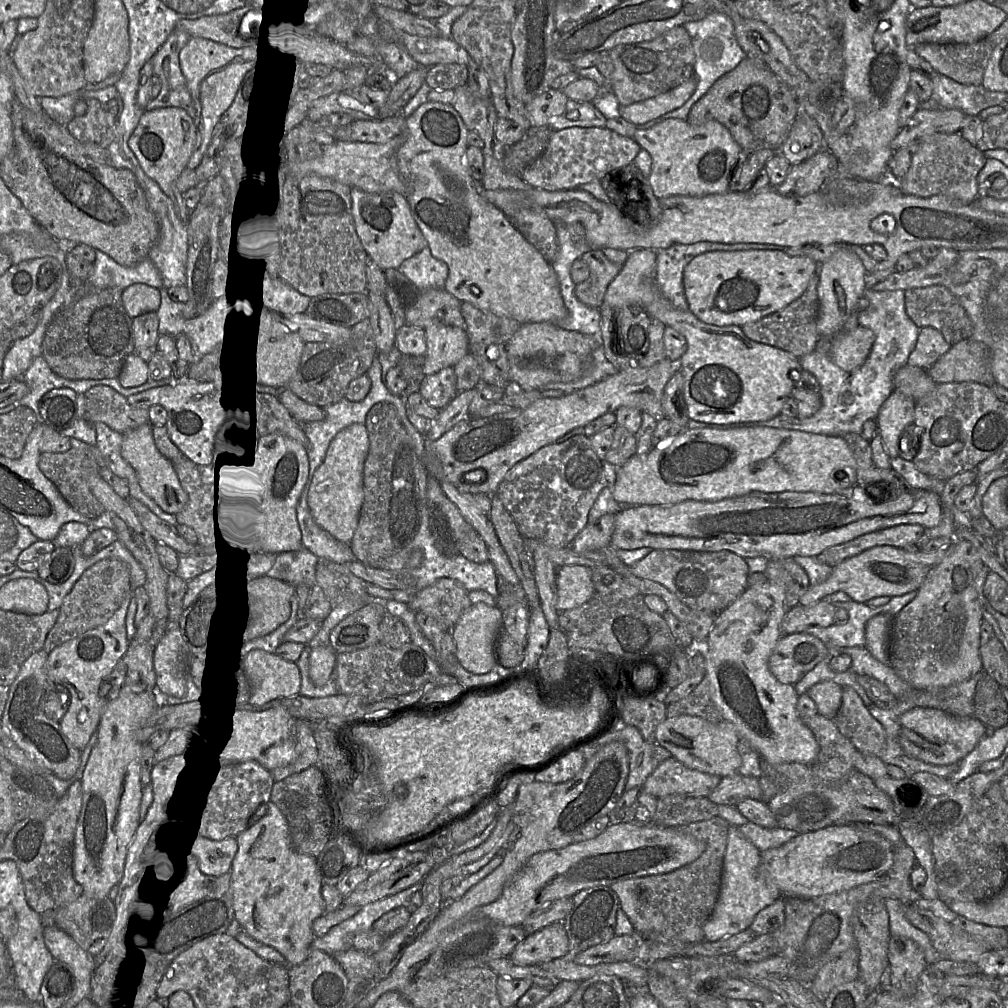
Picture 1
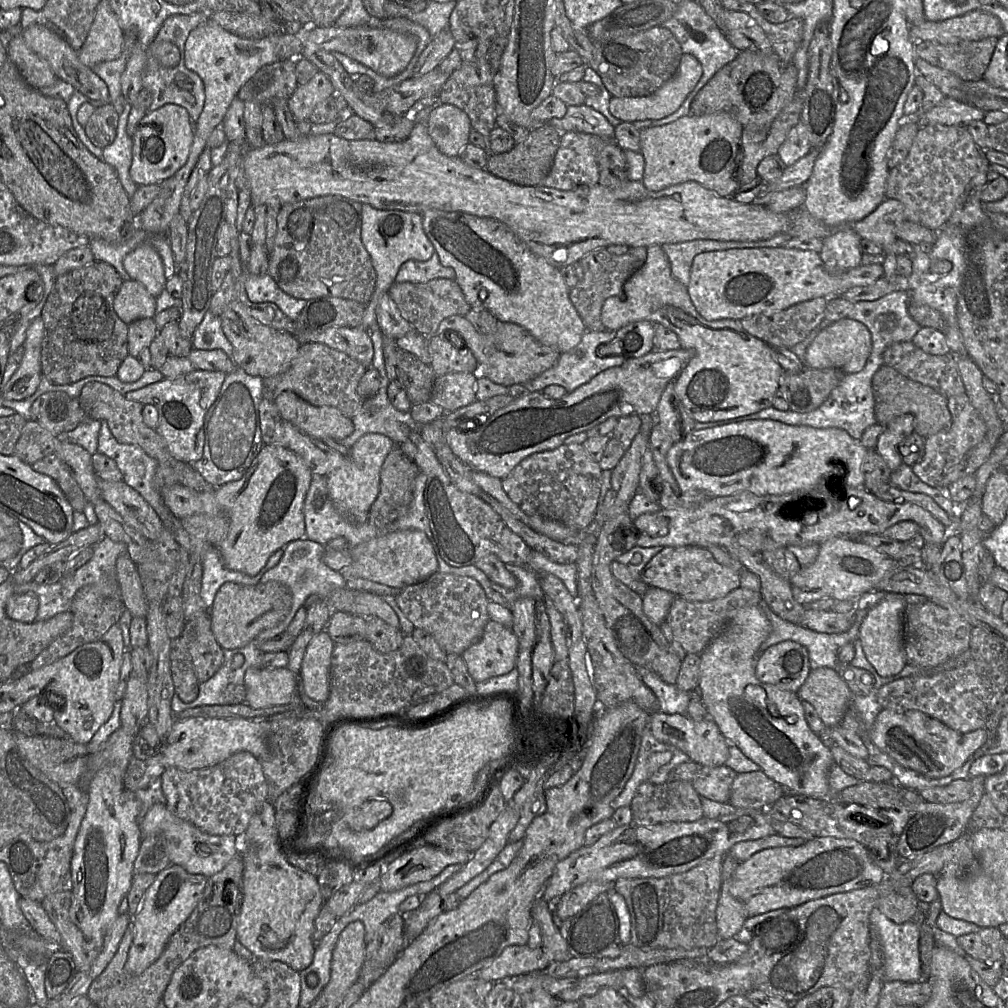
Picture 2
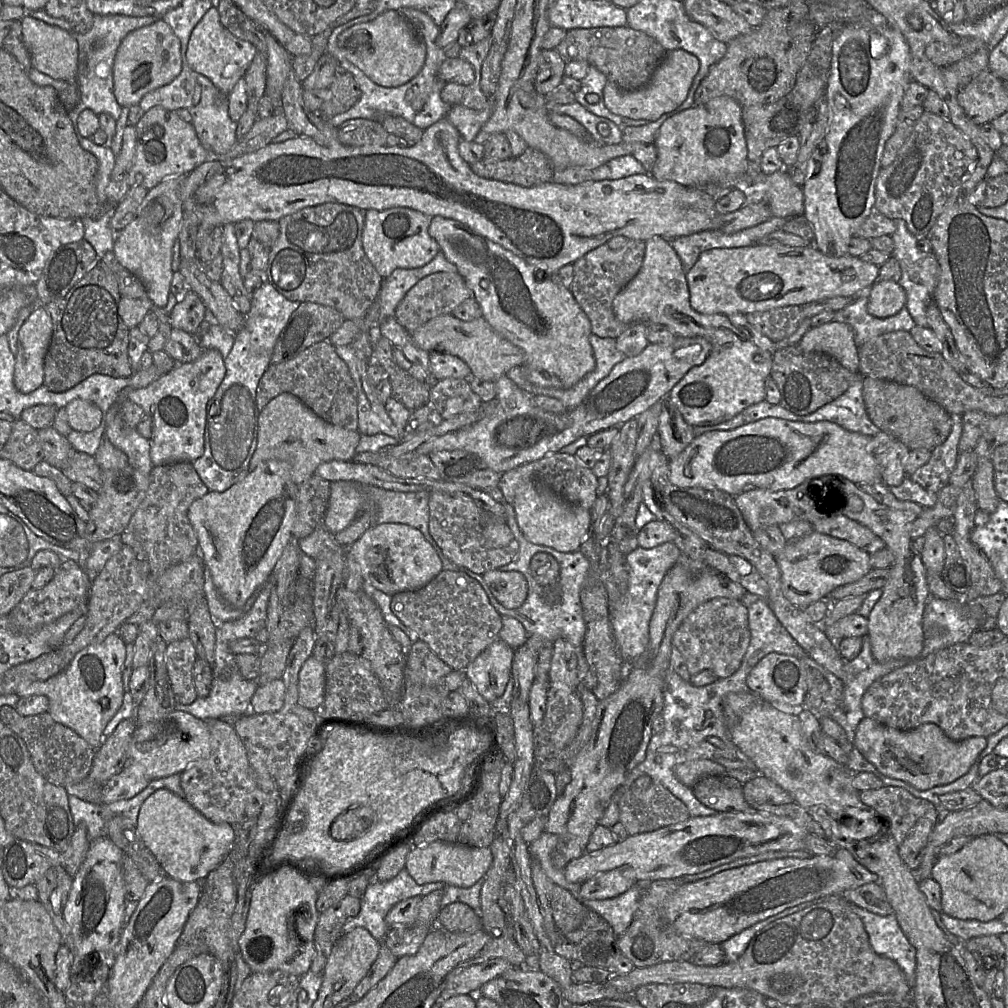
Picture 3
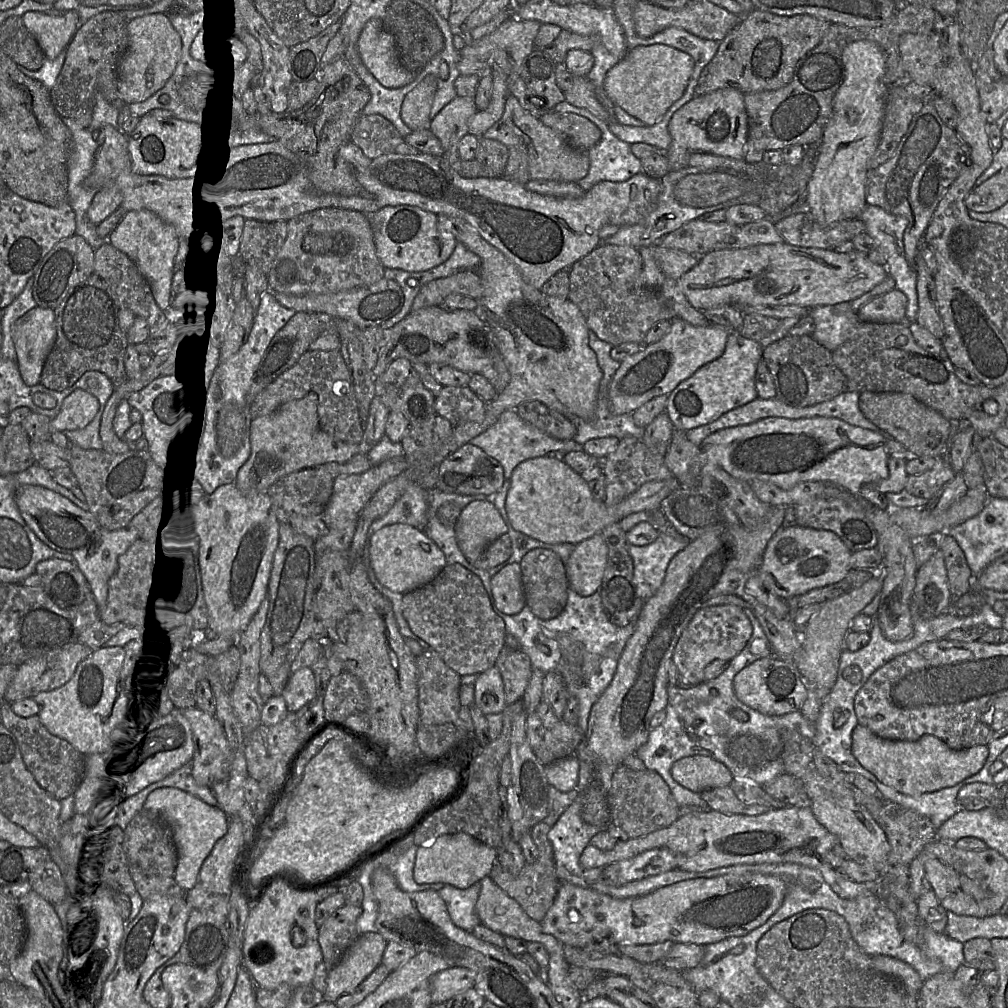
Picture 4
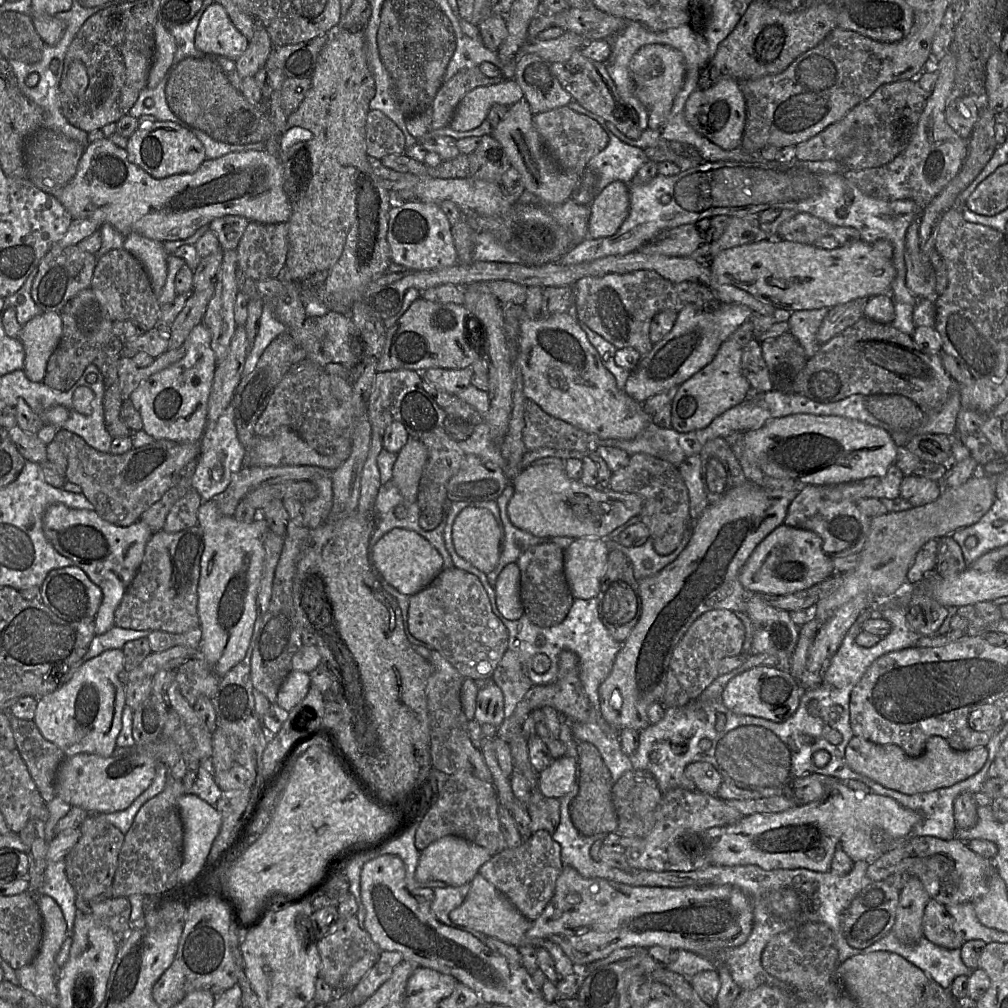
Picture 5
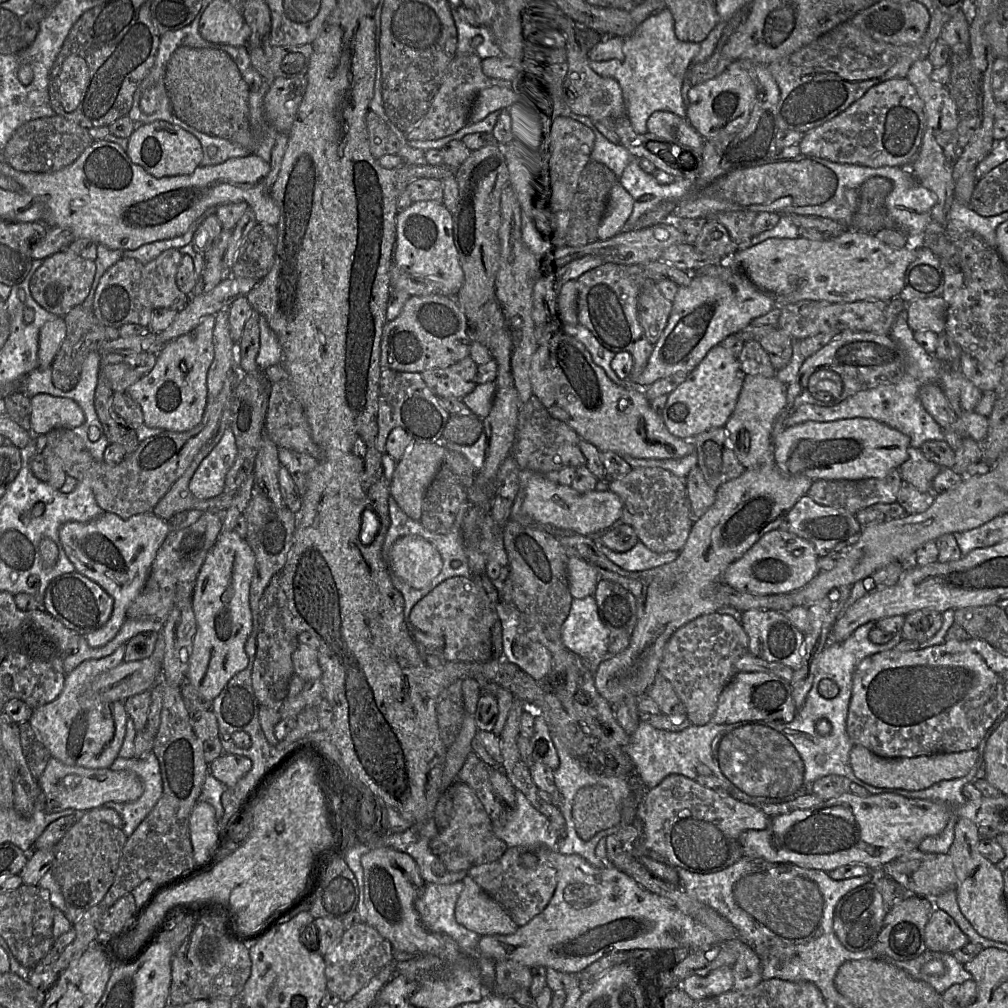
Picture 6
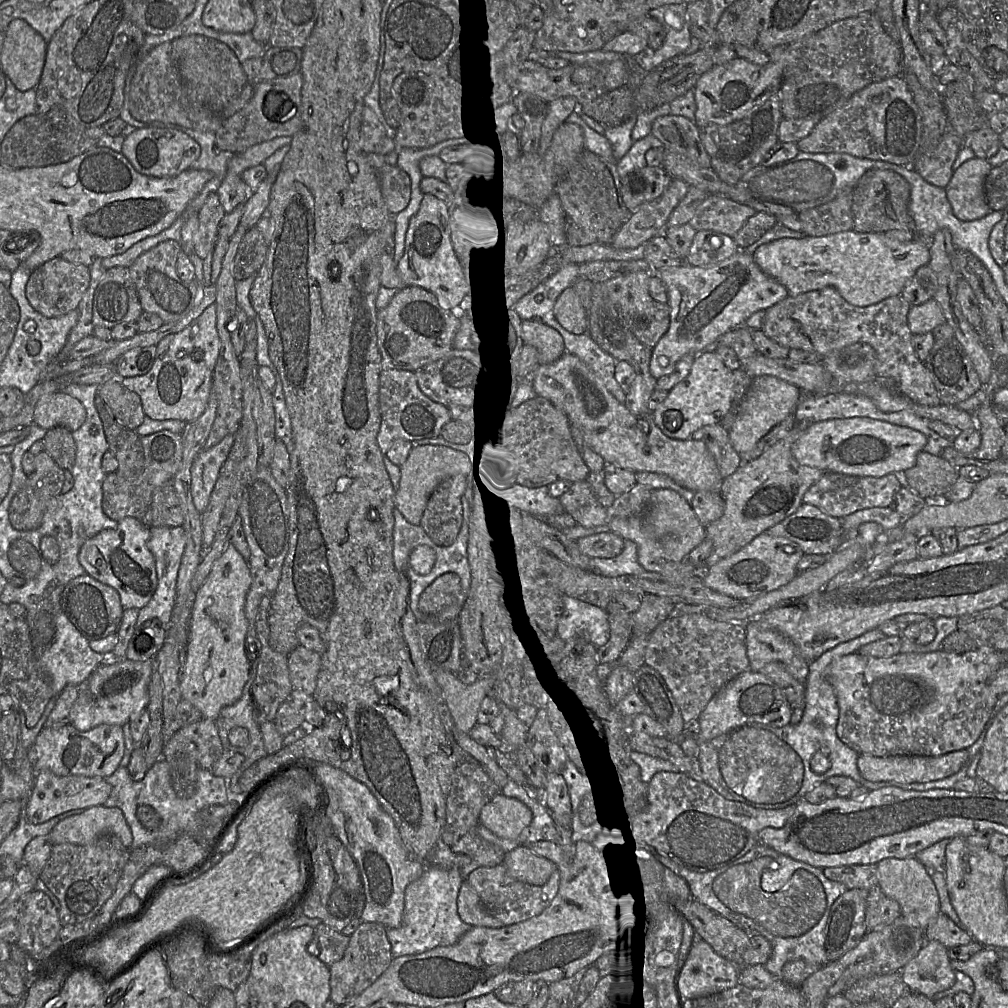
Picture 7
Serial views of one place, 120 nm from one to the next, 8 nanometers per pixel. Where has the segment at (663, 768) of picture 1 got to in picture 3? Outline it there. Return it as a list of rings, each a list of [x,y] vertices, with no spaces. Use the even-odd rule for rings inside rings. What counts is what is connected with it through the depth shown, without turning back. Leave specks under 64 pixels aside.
[[[731,776],[703,777],[692,790],[701,803],[718,812],[751,809],[743,795],[743,784]]]

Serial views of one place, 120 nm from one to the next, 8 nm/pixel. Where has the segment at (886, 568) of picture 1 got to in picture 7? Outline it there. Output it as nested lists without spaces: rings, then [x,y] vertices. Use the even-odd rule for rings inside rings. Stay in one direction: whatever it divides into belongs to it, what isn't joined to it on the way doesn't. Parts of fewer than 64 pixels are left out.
[[[767,530],[737,552],[706,568],[703,572],[703,584],[738,600],[752,600],[794,579],[798,574],[797,565],[803,555],[803,550],[796,542],[772,536]]]

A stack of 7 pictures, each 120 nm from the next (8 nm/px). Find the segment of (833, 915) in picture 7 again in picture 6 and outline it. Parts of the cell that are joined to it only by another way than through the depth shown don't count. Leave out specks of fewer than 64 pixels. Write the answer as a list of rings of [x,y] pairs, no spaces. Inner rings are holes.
[[[874,881],[858,886],[837,903],[833,917],[834,932],[841,944],[850,951],[859,952],[871,948],[881,931],[888,910]]]

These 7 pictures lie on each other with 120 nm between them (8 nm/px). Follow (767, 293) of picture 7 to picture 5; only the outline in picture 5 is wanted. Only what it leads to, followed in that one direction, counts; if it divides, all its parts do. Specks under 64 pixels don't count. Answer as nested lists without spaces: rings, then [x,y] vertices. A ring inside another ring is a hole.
[[[682,304],[671,330],[651,351],[640,358],[629,374],[624,391],[633,399],[643,403],[647,398],[673,386],[679,386],[708,365],[720,346],[745,322],[752,320],[754,312],[743,305],[725,304],[714,312],[705,312],[693,304]]]

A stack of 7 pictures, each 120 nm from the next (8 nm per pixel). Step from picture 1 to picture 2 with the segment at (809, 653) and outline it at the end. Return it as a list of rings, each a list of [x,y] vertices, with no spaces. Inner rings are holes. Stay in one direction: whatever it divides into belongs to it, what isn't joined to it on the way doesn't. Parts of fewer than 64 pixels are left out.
[[[783,641],[761,652],[755,674],[759,681],[797,693],[811,671],[807,649],[794,641]]]

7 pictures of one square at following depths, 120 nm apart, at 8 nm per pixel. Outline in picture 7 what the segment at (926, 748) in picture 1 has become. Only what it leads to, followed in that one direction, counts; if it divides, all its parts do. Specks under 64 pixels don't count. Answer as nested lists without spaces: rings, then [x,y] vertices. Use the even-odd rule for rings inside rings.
[[[967,749],[941,756],[890,756],[875,757],[859,754],[857,767],[862,777],[872,782],[926,783],[947,778],[957,773],[968,759]]]

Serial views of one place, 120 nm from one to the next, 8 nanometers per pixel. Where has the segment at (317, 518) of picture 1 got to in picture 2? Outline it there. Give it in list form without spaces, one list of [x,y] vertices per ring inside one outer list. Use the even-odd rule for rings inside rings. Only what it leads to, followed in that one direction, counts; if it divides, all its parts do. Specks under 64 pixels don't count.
[[[365,434],[346,453],[342,466],[326,476],[330,499],[353,521],[362,523],[367,519],[369,509],[379,492],[381,467],[394,445],[394,441],[382,434]]]

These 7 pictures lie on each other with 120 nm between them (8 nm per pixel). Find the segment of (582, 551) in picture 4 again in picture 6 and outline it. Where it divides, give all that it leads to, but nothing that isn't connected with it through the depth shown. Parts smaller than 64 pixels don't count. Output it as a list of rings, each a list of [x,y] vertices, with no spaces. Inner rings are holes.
[[[569,556],[568,581],[573,598],[585,598],[593,595],[600,577],[596,569],[587,561]]]

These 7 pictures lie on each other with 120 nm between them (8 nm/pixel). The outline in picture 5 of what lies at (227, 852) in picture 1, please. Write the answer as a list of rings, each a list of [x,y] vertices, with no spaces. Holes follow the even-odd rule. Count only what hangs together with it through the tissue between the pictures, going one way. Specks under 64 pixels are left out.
[[[194,794],[178,799],[178,811],[183,824],[183,861],[178,871],[179,881],[192,879],[204,865],[222,818],[217,809]]]

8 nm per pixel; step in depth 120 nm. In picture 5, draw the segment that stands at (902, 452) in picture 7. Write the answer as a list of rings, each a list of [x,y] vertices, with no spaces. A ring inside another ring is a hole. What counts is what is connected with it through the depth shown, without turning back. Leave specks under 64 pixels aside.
[[[795,414],[768,421],[756,430],[742,435],[747,460],[757,465],[767,475],[779,479],[793,479],[801,485],[836,485],[883,477],[896,461],[897,444],[883,428],[842,416]]]

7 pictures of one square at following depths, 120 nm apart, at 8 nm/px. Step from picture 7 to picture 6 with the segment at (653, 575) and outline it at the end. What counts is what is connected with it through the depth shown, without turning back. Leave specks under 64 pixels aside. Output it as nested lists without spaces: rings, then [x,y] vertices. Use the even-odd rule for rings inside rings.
[[[641,541],[626,552],[616,552],[602,545],[599,547],[610,561],[630,572],[645,571],[671,563],[680,554],[679,551],[656,553]]]

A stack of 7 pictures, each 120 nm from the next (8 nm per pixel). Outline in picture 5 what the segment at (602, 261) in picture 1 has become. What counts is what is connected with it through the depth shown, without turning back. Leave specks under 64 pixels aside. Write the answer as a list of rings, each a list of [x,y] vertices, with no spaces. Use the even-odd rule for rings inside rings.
[[[651,270],[585,276],[572,286],[574,313],[578,321],[601,335],[616,349],[631,347],[643,357],[653,347],[649,338],[650,323],[653,317],[664,310],[678,311],[682,305],[673,285]]]

